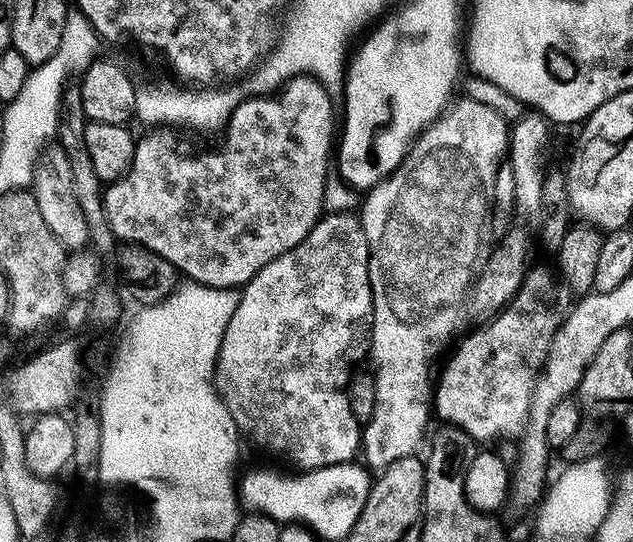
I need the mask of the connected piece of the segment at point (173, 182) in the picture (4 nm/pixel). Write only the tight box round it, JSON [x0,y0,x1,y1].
[102,78,336,290]

